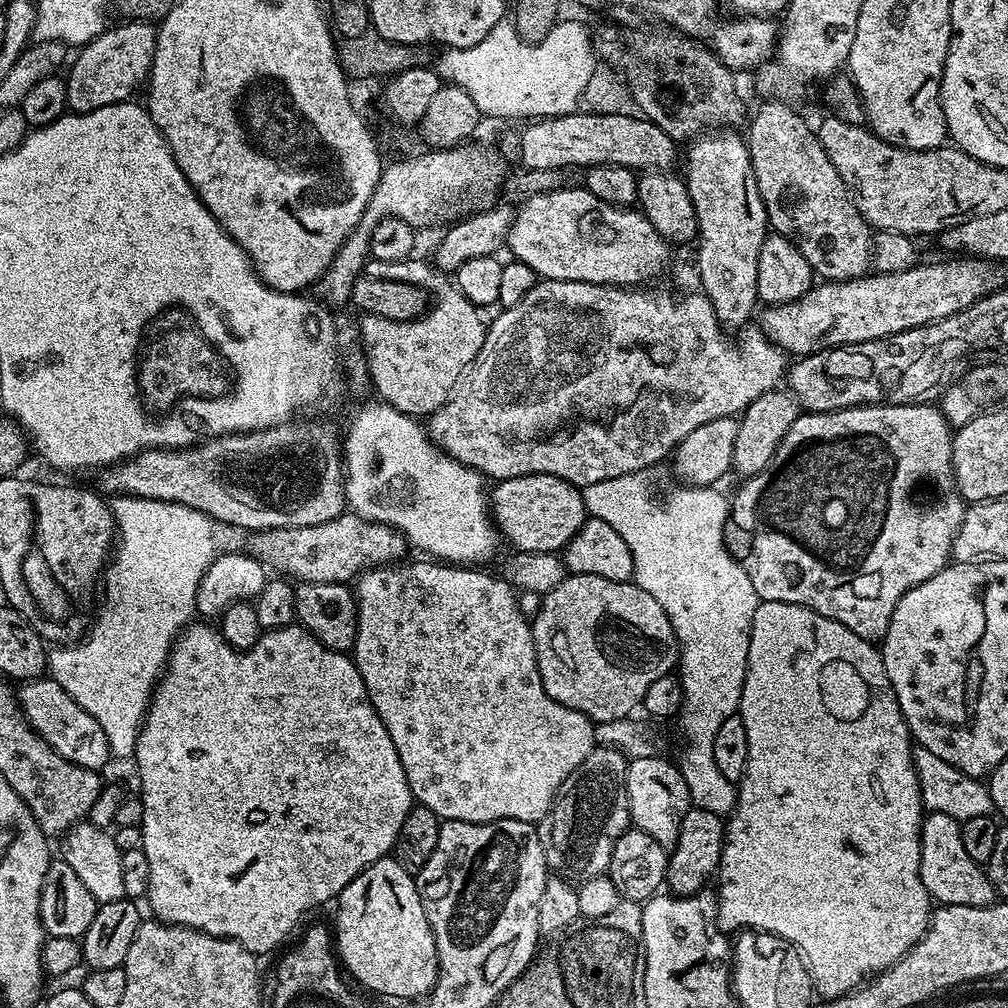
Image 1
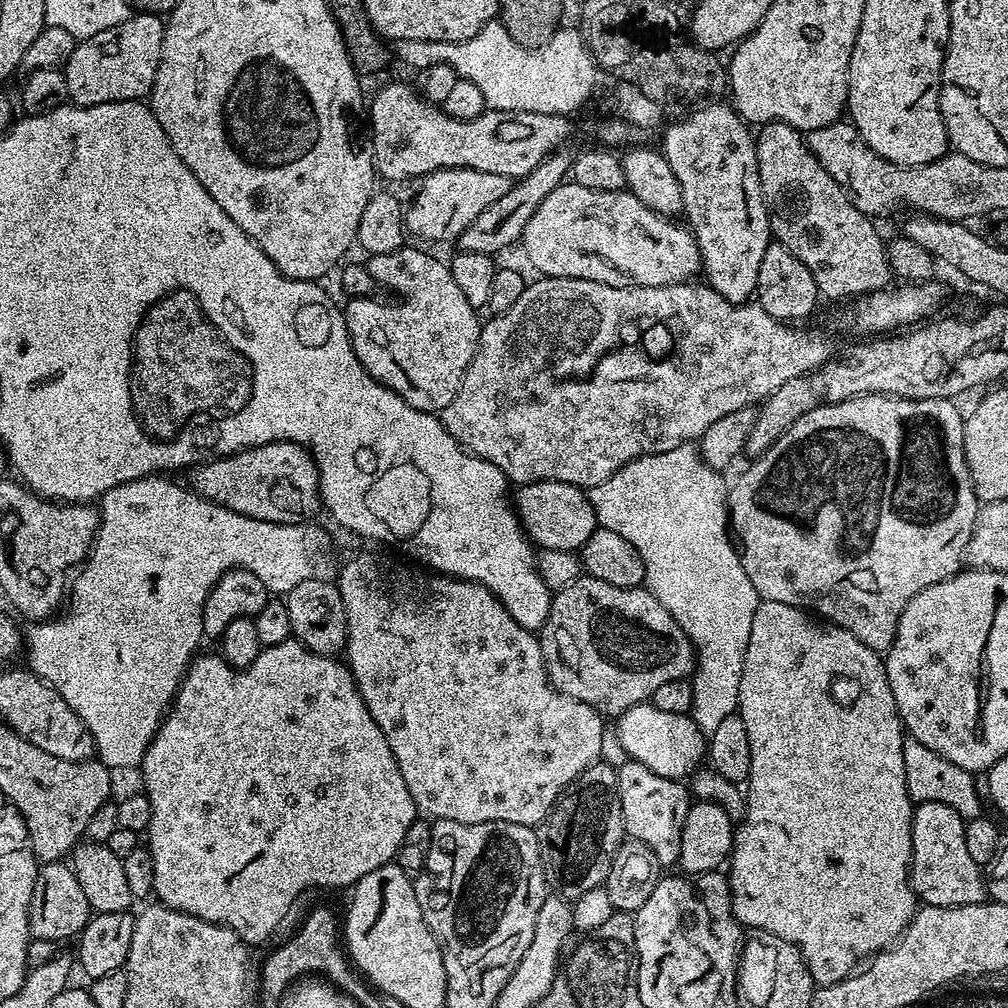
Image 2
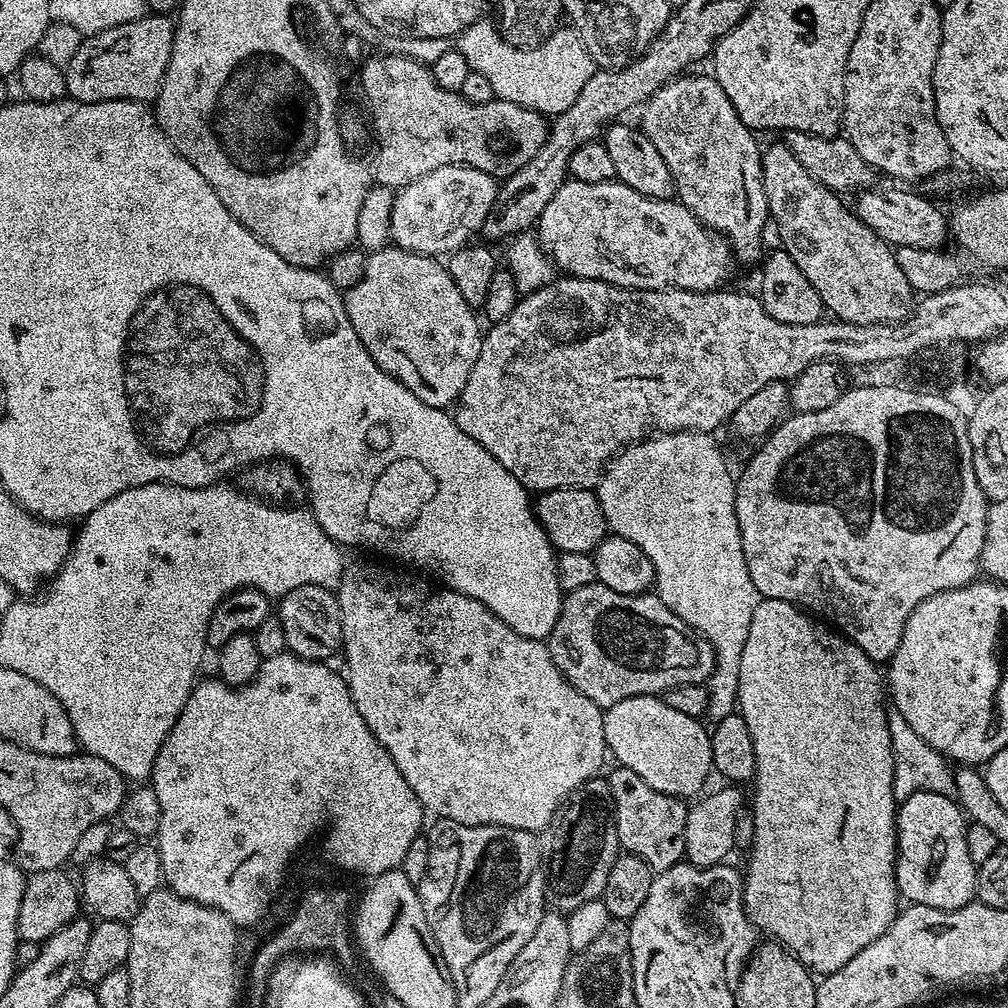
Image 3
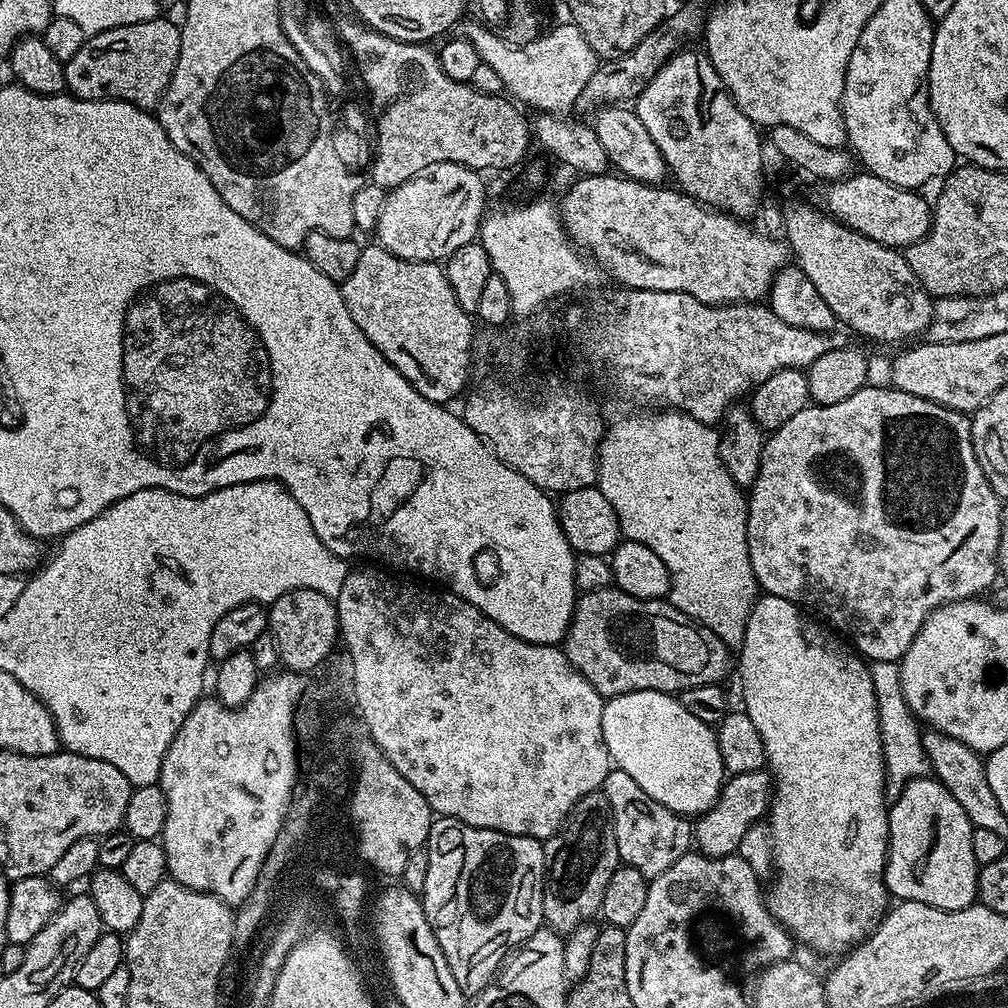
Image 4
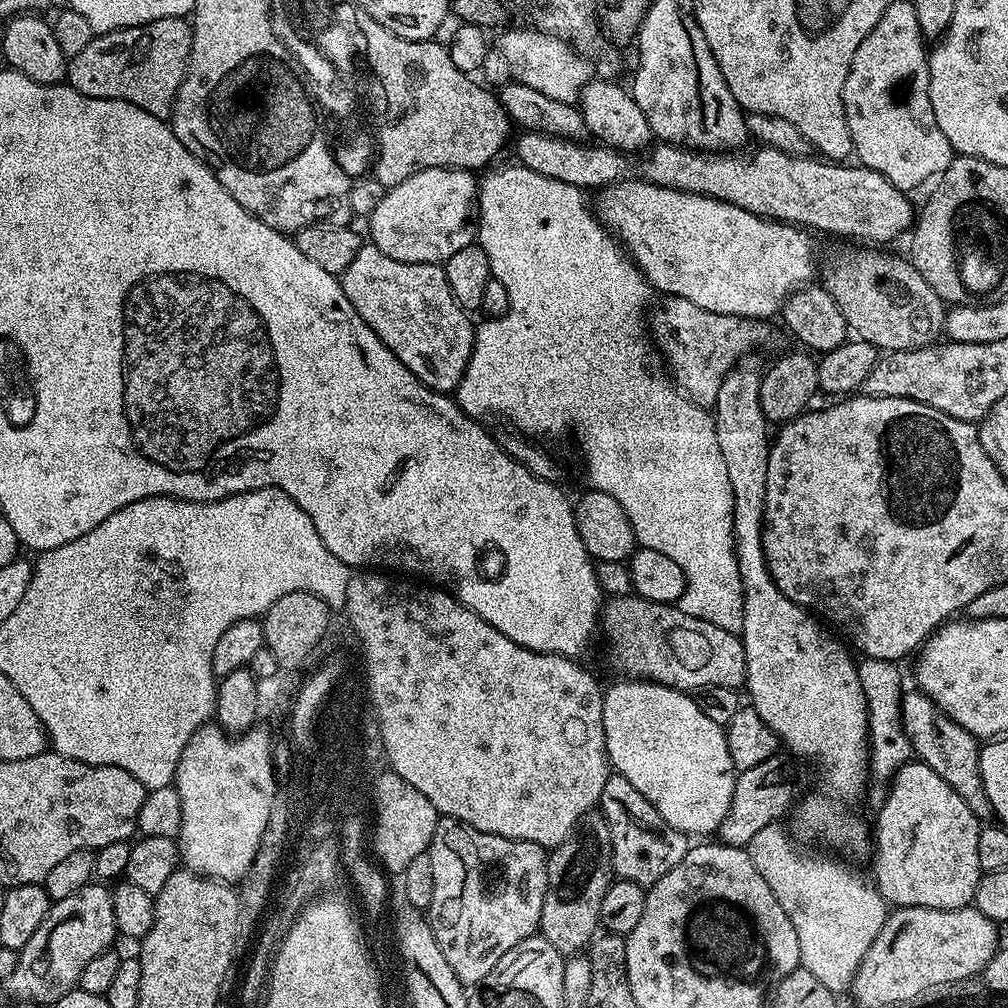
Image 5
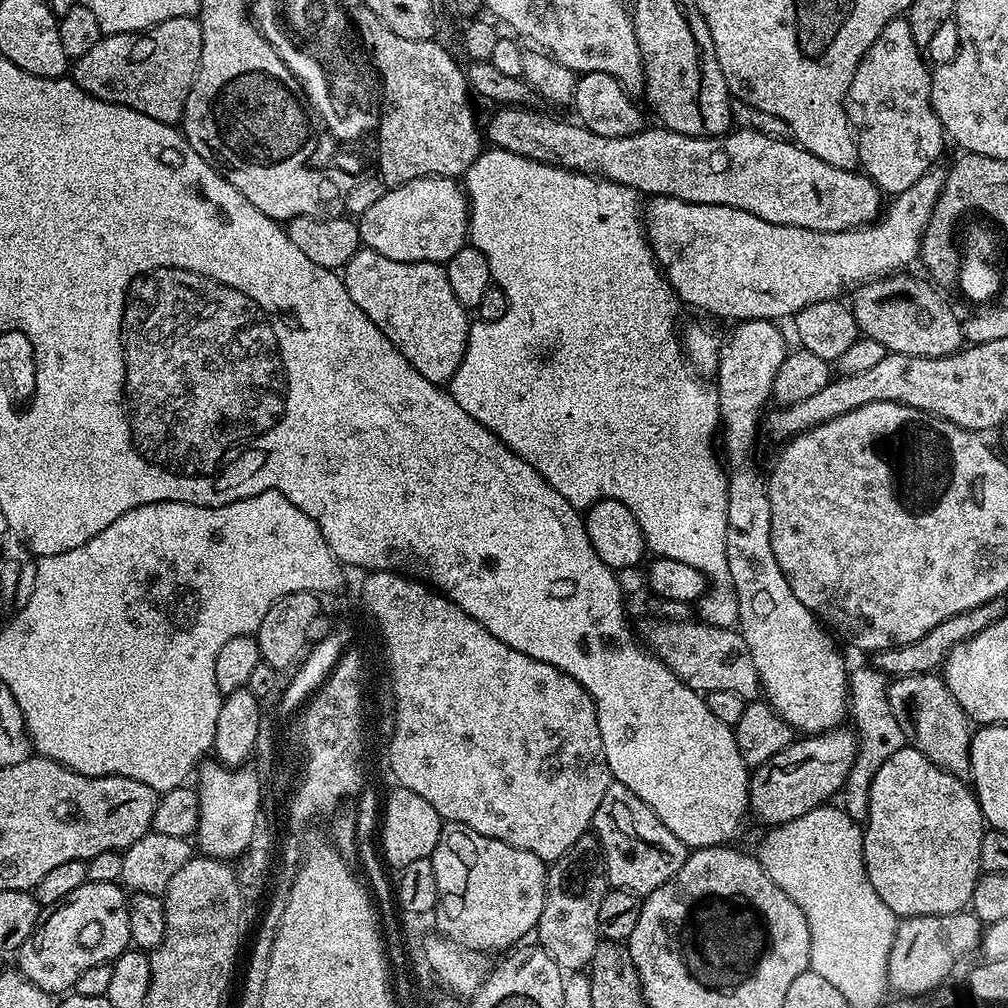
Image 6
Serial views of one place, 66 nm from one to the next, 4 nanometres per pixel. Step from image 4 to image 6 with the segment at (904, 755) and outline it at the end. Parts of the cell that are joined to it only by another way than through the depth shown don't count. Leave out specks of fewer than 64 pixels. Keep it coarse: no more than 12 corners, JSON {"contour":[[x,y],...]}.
{"contour":[[871,666],[848,673],[856,761],[842,809],[867,821],[878,766],[906,747],[890,710],[889,677]]}

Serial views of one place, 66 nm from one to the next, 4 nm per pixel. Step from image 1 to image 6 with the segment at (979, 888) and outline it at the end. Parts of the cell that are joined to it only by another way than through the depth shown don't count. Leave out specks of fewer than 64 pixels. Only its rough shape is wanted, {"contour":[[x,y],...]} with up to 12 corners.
{"contour":[[906,746],[872,779],[866,874],[897,918],[963,912],[975,791]]}

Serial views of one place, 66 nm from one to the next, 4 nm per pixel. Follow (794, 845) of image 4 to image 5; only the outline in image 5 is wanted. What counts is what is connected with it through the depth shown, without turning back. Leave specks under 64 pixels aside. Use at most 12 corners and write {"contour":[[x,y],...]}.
{"contour":[[740,561],[750,706],[820,767],[795,835],[853,846],[868,774],[857,661]]}

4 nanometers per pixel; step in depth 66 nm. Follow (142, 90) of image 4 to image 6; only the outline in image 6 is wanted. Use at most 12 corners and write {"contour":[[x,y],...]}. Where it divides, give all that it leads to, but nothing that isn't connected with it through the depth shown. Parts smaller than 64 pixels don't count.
{"contour":[[179,16],[101,35],[70,79],[158,122],[183,121],[202,26]]}

